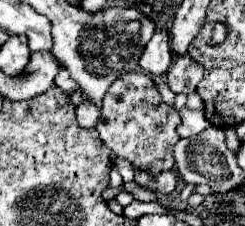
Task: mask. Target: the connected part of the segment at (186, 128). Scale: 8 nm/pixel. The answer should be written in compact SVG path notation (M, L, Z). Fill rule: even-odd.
M184 106L179 113L182 124L178 127L177 132L181 138L197 135L211 125L202 111L193 111Z

